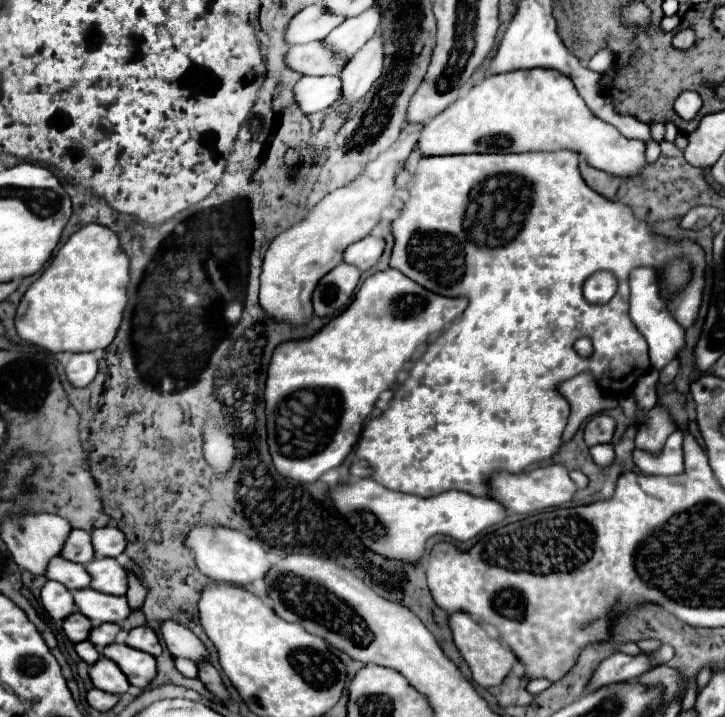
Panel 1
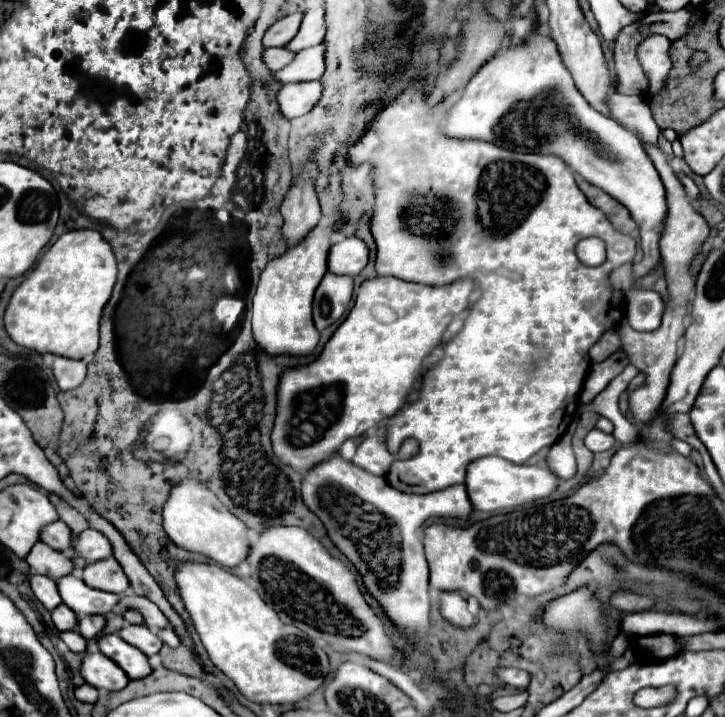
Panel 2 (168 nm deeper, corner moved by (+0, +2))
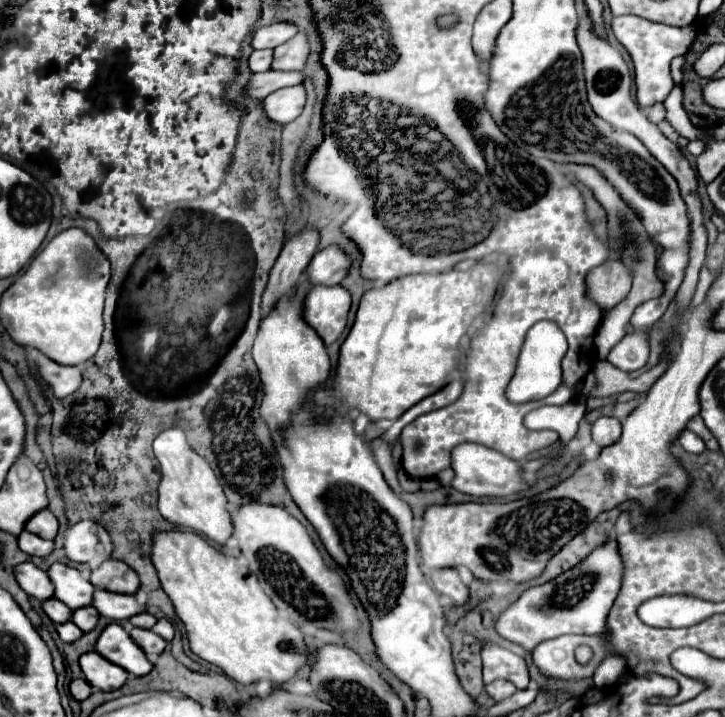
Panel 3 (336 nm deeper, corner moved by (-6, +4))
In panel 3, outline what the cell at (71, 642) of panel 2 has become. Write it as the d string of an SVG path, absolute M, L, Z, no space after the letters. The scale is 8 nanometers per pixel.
M70 621L56 625L56 631L64 643L72 643L74 639L78 639L78 635L82 635L82 631L78 631L78 627L74 627L74 623Z

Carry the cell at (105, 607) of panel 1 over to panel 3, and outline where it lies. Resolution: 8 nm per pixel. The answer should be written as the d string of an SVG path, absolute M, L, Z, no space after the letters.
M54 563L48 567L46 573L54 585L54 597L60 599L66 607L74 611L76 607L90 605L94 585L84 575L80 575L78 569L64 563Z

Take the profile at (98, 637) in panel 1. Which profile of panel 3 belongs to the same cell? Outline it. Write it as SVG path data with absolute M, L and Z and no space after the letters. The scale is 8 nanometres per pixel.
M92 605L80 607L80 609L72 611L72 623L78 625L84 633L86 633L86 631L92 631L94 625L98 623L98 611L94 611Z

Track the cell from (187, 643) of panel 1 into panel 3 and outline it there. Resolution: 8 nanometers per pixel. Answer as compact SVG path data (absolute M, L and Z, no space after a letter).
M94 589L94 599L92 605L96 611L112 621L122 621L130 619L132 615L140 613L136 597L134 595L118 595L118 593L108 593L102 589Z

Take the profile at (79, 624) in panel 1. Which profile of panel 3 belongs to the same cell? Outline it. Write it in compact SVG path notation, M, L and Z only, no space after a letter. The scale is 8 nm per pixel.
M46 599L42 603L42 609L52 619L52 623L62 623L62 621L70 619L70 609L58 599Z

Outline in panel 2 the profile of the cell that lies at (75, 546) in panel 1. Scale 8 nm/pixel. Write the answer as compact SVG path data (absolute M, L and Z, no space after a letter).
M54 521L52 525L48 525L48 529L44 529L42 541L56 551L70 551L74 543L74 535L68 529L68 525L64 525L62 521Z

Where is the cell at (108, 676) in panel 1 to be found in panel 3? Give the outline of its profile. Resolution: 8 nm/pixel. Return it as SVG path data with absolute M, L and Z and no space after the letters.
M90 651L90 653L82 655L80 669L84 673L84 679L100 691L114 691L114 689L122 687L126 677L128 677L128 673L124 669L106 661L96 651Z

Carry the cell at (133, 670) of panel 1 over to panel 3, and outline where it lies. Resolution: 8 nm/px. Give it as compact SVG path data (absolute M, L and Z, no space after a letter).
M110 623L104 627L94 649L104 659L108 659L110 663L122 667L132 675L150 673L152 663L146 659L146 655L142 655L142 651L138 651L130 635L118 623Z

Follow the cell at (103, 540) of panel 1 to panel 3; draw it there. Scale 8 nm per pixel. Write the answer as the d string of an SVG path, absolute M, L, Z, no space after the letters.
M80 521L64 535L64 553L76 563L102 563L110 557L110 535L94 521Z

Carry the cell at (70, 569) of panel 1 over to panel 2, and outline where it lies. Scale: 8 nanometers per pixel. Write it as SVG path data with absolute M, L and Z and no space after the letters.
M42 541L32 547L32 553L26 557L26 563L34 573L46 575L54 581L74 573L74 563L60 551L54 551L52 547L44 545Z

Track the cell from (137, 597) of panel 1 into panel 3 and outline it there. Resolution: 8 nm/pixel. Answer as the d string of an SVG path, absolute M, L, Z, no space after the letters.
M138 613L134 617L130 617L130 623L134 627L142 627L142 629L152 629L154 623L156 623L156 617L150 615L150 613Z

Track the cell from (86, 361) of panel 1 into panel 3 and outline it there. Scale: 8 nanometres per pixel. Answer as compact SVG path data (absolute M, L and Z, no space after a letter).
M44 355L36 357L36 367L38 367L38 375L52 387L58 399L72 395L82 383L82 373L78 367L58 365Z

